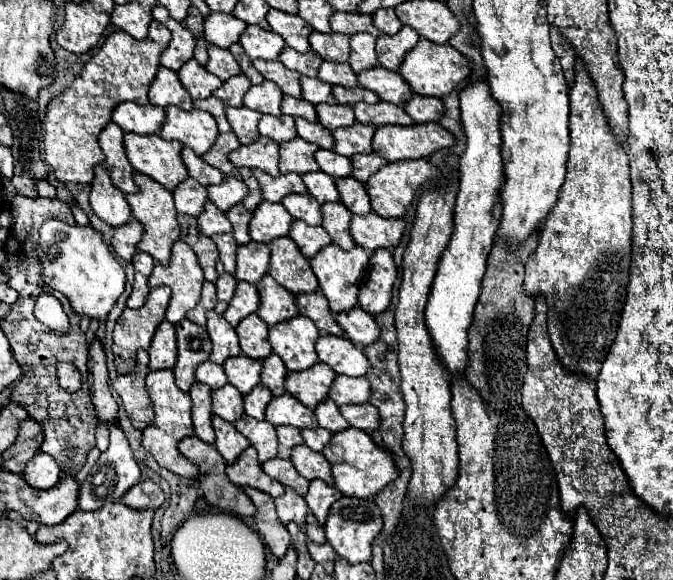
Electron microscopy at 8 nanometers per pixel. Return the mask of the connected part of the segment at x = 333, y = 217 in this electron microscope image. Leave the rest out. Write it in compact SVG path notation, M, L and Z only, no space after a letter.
M340 201L324 203L320 211L322 211L322 227L328 231L332 241L342 249L352 249L354 247L350 239L352 235L348 235L348 223L352 219L352 213Z

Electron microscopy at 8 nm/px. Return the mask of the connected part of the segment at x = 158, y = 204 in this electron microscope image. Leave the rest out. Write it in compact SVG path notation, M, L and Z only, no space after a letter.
M138 171L132 173L132 179L134 179L136 187L138 187L138 193L126 195L126 201L128 201L130 209L132 209L132 215L144 225L144 235L138 241L138 249L152 255L158 263L168 265L170 249L172 249L174 241L180 239L180 225L176 221L176 207L172 203L172 193L168 193L164 187L160 187L160 183L148 179L146 175L142 175Z

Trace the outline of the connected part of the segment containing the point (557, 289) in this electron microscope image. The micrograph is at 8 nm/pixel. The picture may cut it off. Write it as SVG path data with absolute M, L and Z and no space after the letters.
M576 57L576 77L570 89L570 157L566 181L560 187L558 201L542 225L540 243L526 263L524 289L528 295L546 295L548 303L548 333L558 359L572 371L598 375L618 331L620 305L626 299L632 255L632 189L626 149L614 137L604 109L600 107L594 81L584 63Z

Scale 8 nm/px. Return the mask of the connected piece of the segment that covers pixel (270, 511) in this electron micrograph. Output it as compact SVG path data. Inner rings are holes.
M242 487L242 489L256 505L256 527L258 527L260 537L264 539L272 555L284 557L284 551L290 545L290 535L276 515L276 505L272 497L264 495L264 491L256 491L254 487Z

